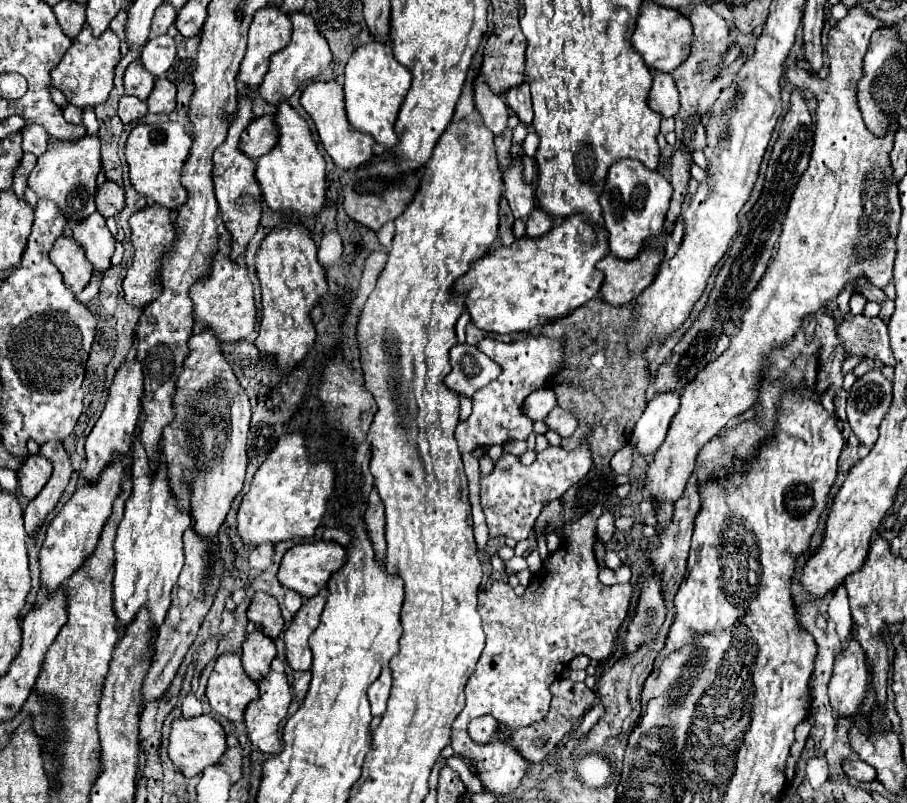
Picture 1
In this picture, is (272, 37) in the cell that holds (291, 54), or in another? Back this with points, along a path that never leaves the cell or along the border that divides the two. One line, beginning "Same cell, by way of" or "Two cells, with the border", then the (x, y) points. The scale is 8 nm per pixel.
Two cells, with the border (257, 90), (265, 74), (268, 72), (271, 56), (275, 55), (279, 50), (283, 50), (290, 42), (292, 22), (287, 13)

